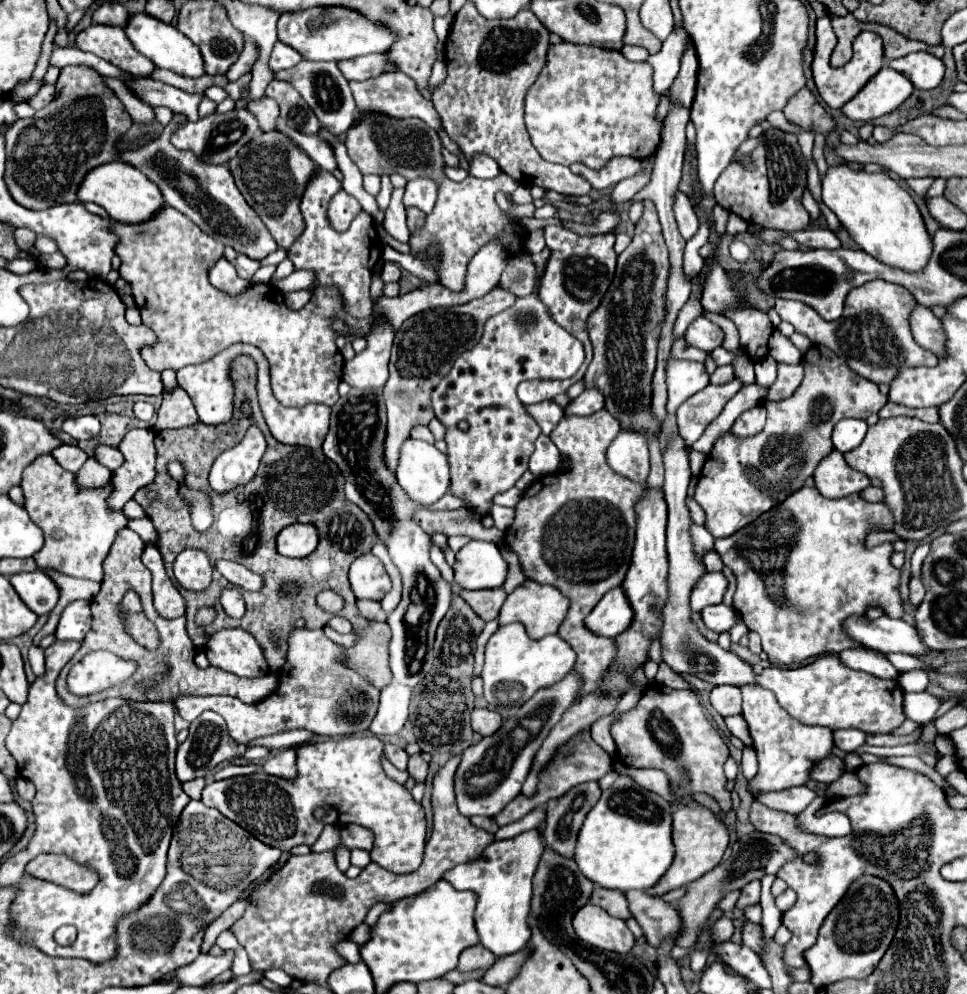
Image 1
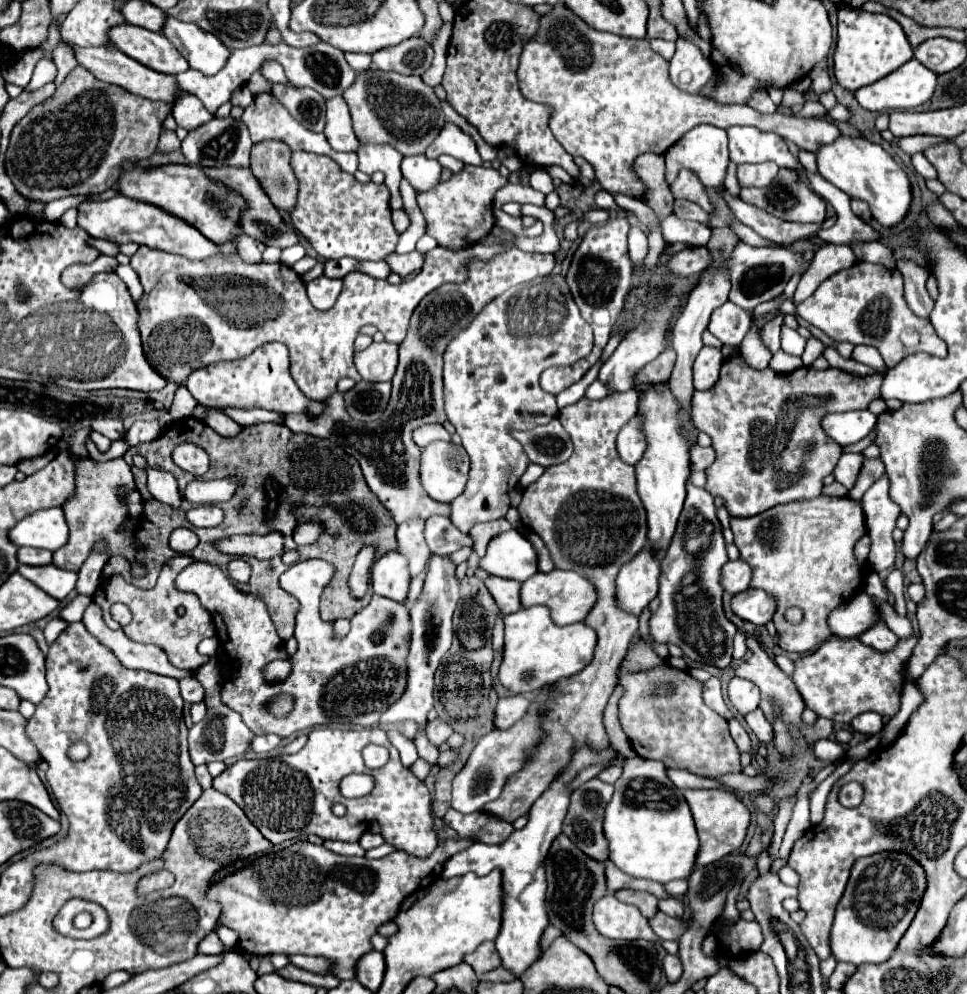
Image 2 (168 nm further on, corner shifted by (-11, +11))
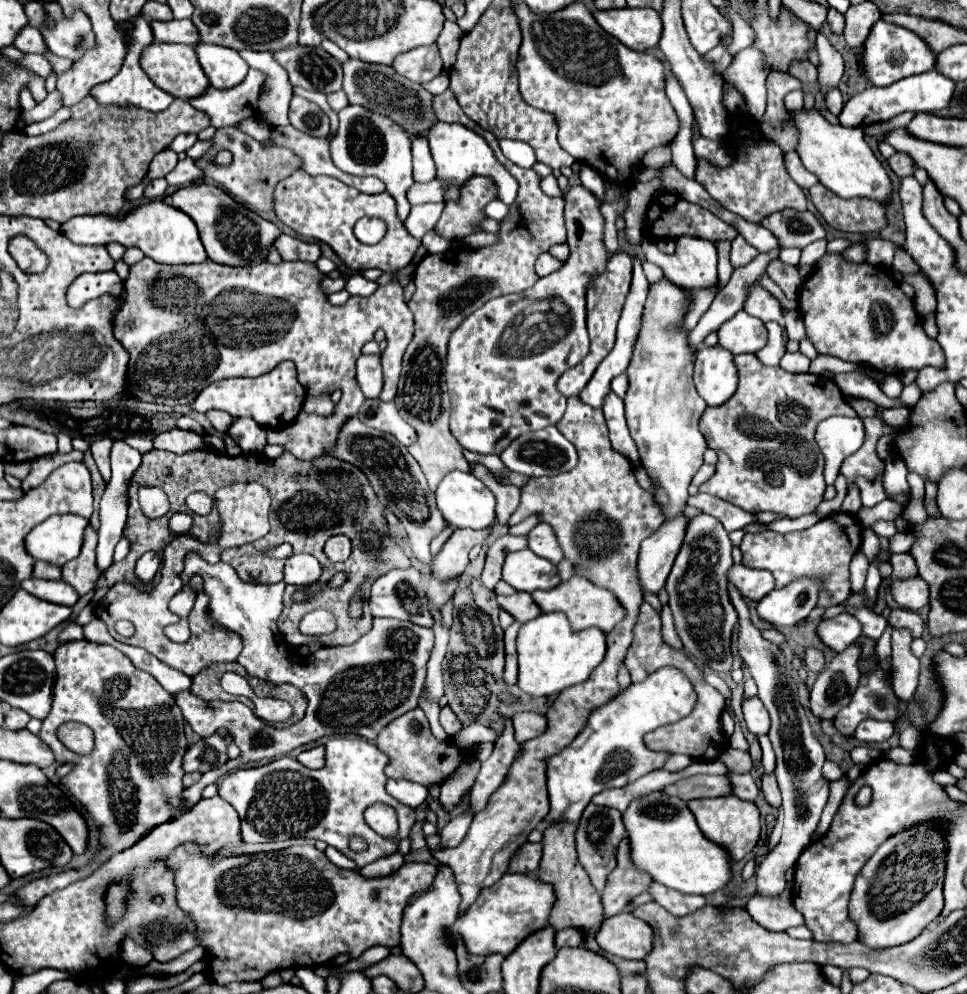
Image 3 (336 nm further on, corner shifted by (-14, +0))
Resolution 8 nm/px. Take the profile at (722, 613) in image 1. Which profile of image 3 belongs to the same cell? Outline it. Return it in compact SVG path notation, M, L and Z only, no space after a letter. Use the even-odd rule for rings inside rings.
M800 578L792 580L784 588L772 590L758 602L758 614L772 626L792 626L806 620L818 604L822 580Z

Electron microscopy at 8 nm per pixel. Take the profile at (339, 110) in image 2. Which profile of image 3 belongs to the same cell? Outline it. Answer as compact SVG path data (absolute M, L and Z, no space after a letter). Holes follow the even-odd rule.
M338 90L334 94L328 94L328 104L334 108L334 110L342 110L344 106L348 106L348 98L344 94L344 90Z

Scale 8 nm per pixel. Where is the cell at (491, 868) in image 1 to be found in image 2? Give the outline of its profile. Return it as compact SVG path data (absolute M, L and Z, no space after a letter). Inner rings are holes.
M583 747L575 753L575 759L571 761L569 769L563 771L557 781L543 793L535 805L529 811L529 823L521 831L513 831L503 843L499 845L487 845L487 843L475 843L469 849L453 855L445 869L443 877L461 877L467 871L475 875L487 875L493 869L499 869L503 873L503 913L501 913L501 929L495 939L497 951L501 955L503 967L513 969L513 973L519 977L541 953L539 953L539 939L549 925L547 913L545 913L545 857L551 849L551 843L561 833L561 823L567 813L569 795L567 783L587 765L593 763L607 763L615 757L615 749L609 747L605 751L593 751L589 747Z

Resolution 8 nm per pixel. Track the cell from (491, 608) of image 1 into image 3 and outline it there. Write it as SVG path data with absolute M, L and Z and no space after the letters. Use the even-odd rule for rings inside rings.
M516 592L512 596L498 596L498 604L520 622L528 622L542 614L540 606L526 592Z

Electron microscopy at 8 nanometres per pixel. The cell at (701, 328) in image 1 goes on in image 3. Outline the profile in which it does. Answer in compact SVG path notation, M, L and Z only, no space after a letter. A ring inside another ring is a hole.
M742 310L718 328L718 340L720 346L730 350L732 354L758 352L766 346L768 330L762 320Z

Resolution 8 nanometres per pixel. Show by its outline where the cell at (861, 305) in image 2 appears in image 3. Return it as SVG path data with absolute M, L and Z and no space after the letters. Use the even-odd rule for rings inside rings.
M826 252L820 258L820 262L814 266L812 274L804 280L800 288L798 304L808 330L808 340L814 344L818 354L836 356L840 360L854 362L854 364L866 364L884 374L900 374L910 368L920 370L924 366L942 368L944 364L944 352L940 344L926 336L922 328L922 320L916 314L912 300L900 290L900 286L894 282L890 274L890 268L886 266L854 264L848 262L842 254Z

